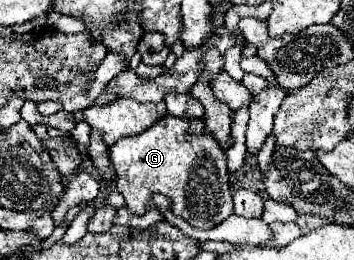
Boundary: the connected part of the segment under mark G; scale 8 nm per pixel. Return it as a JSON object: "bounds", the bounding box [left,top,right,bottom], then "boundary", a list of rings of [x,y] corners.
{"bounds":[110,116,232,228],"boundary":[[[164,116],[160,118],[154,126],[144,130],[142,134],[122,138],[110,146],[110,160],[114,164],[114,170],[118,174],[118,192],[126,198],[126,206],[134,214],[144,214],[152,206],[146,202],[150,194],[160,192],[172,200],[172,212],[176,216],[182,216],[188,224],[196,228],[210,228],[222,222],[222,218],[228,218],[232,214],[232,198],[228,192],[228,170],[226,170],[226,154],[220,148],[218,140],[208,134],[188,134],[190,128],[190,118],[174,118],[174,116]]]}

